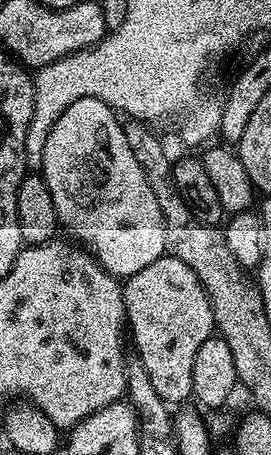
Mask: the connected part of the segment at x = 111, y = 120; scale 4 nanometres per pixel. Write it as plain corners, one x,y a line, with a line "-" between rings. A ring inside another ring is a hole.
97,98
73,102
53,122
41,159
41,175
49,186
60,225
76,236
74,239
109,275
132,276
167,252
161,208
145,182
145,170
125,142
123,124
114,108

